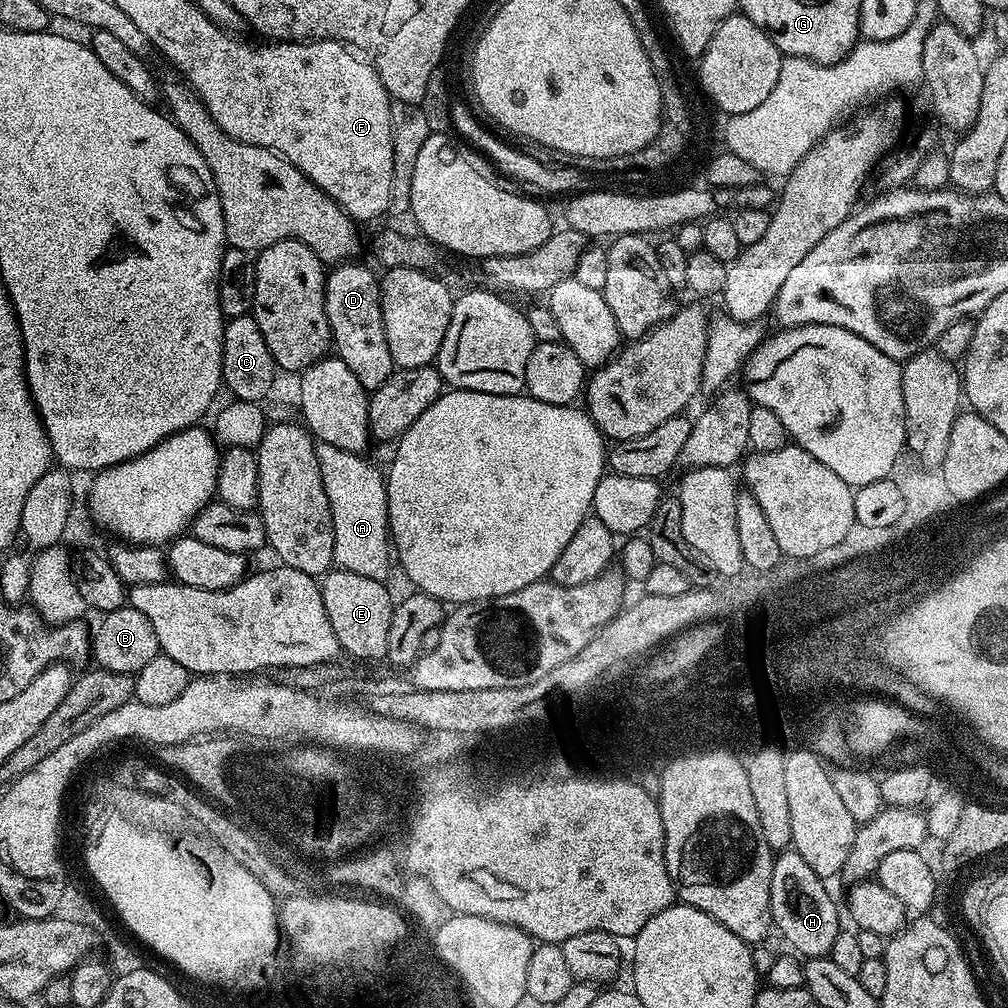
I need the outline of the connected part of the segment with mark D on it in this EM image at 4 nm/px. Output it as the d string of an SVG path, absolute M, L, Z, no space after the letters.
M345 262L335 265L327 273L324 282L324 301L326 318L332 331L332 348L335 355L350 371L362 386L375 390L390 378L394 371L390 346L386 342L386 330L380 305L380 280L364 264Z

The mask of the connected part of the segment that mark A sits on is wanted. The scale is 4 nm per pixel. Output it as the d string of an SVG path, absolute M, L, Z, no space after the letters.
M317 443L316 453L318 454L318 466L322 470L322 482L326 490L326 498L330 502L330 514L334 522L334 564L336 568L344 568L347 572L354 574L362 574L362 578L374 578L375 580L387 581L388 577L388 556L390 560L390 533L388 531L388 485L385 477L372 464L367 464L363 459L363 455L355 452L347 452L338 446L330 446L329 444Z

